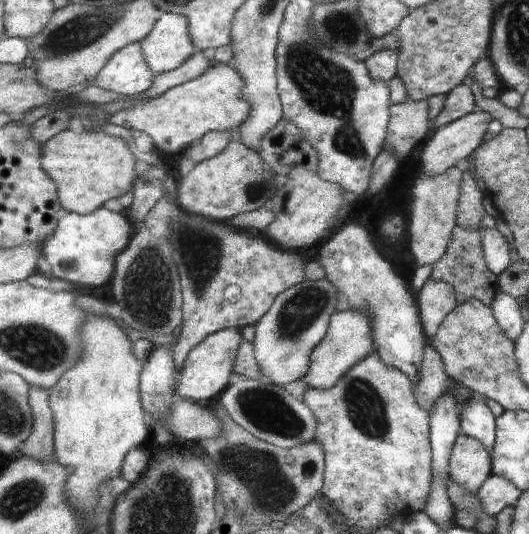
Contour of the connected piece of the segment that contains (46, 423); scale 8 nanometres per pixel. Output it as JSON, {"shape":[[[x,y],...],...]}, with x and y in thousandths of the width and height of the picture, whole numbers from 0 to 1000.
{"shape":[[[59,723],[59,757],[66,773],[66,805],[42,839],[42,852],[64,854],[85,865],[102,854],[108,785],[96,757],[96,732]]]}

